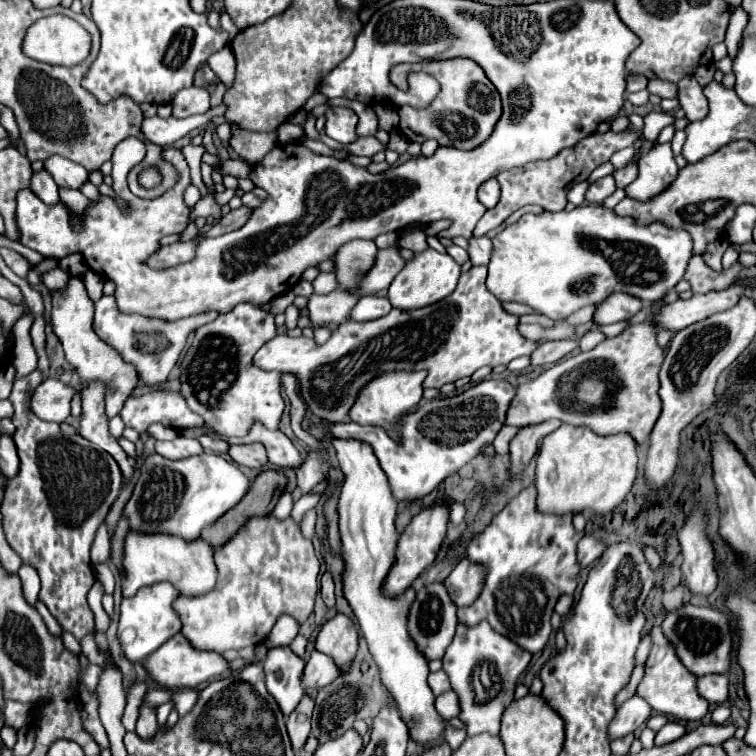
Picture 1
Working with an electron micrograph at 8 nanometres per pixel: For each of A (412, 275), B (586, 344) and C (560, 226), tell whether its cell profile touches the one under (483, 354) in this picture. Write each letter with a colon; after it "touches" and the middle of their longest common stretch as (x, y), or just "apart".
A: touches (430, 304)
B: apart
C: touches (487, 287)

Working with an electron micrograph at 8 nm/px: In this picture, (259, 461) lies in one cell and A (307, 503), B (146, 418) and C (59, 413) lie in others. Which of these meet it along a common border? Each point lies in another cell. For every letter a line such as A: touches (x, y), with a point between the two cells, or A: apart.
A: apart
B: apart
C: apart

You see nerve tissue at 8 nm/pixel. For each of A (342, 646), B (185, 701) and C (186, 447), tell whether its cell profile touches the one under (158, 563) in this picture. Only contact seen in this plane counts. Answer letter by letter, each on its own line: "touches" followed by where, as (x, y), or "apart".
A: apart
B: apart
C: apart

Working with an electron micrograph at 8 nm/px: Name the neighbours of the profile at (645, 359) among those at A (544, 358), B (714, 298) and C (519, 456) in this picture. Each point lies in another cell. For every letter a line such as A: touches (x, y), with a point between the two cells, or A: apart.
A: touches (555, 361)
B: touches (654, 316)
C: touches (541, 422)

